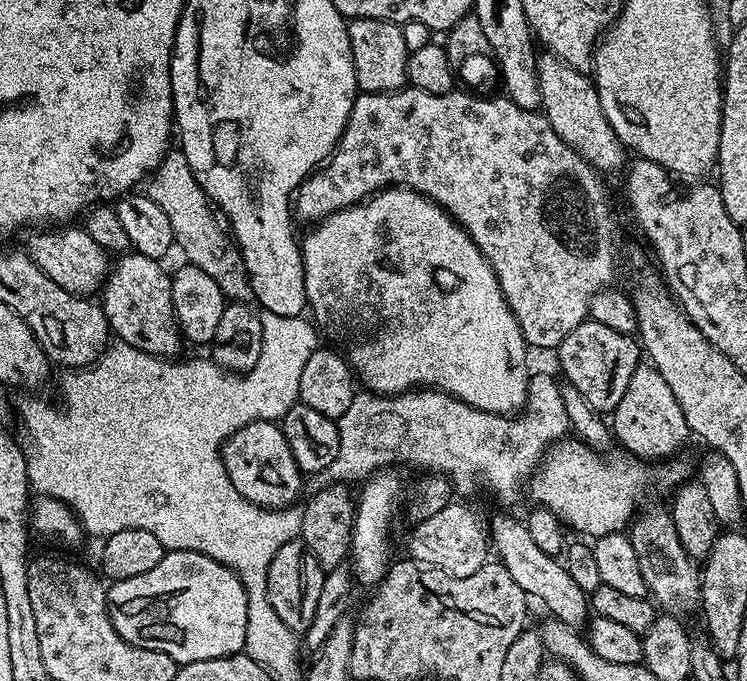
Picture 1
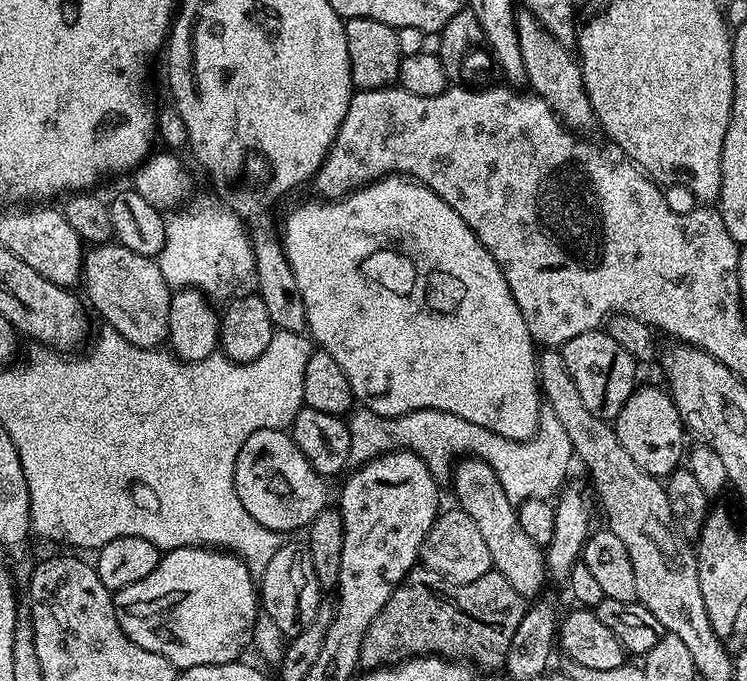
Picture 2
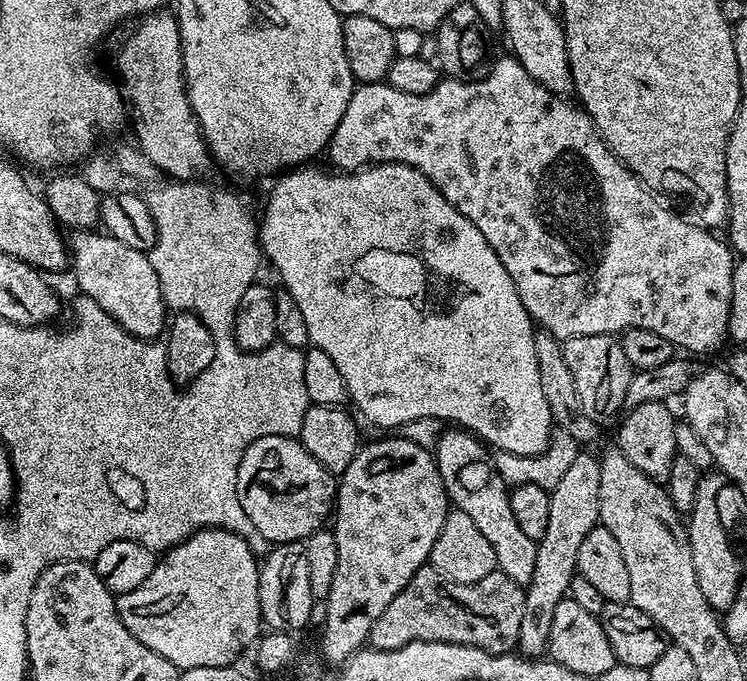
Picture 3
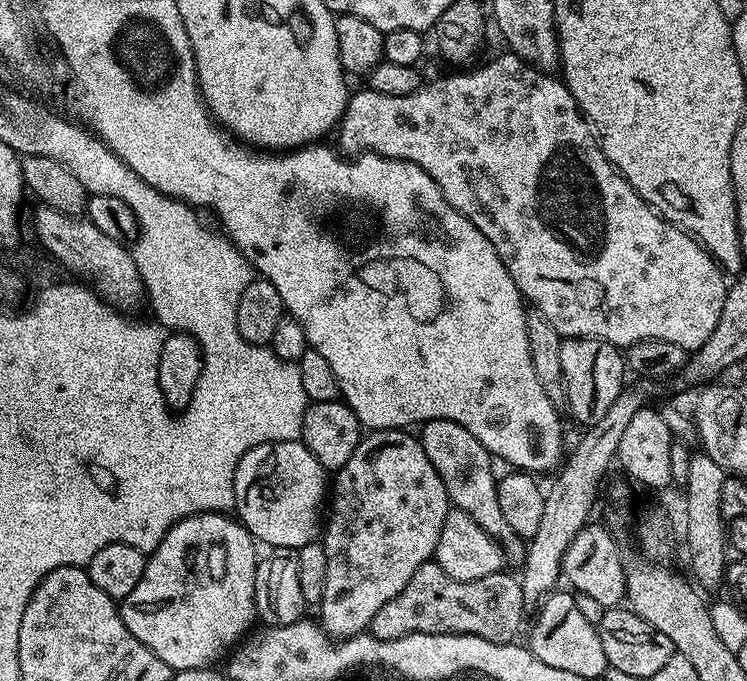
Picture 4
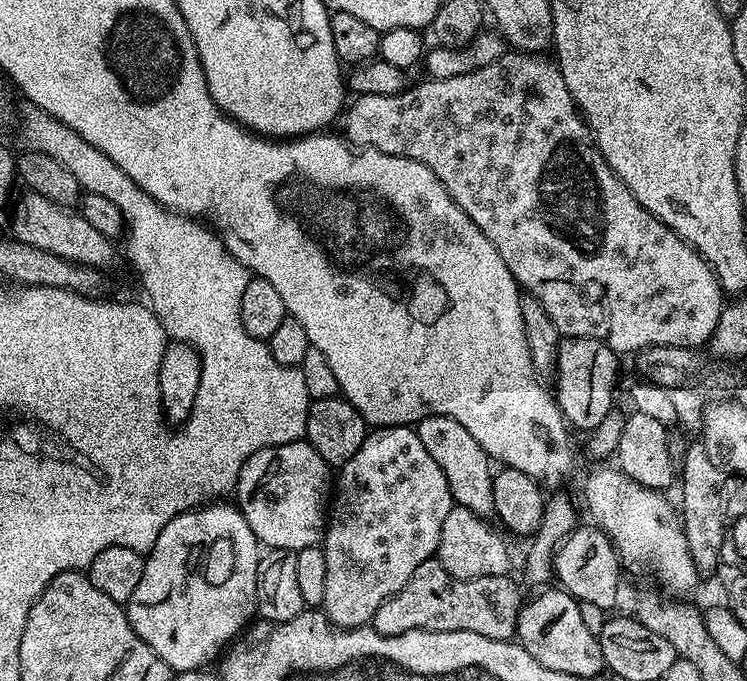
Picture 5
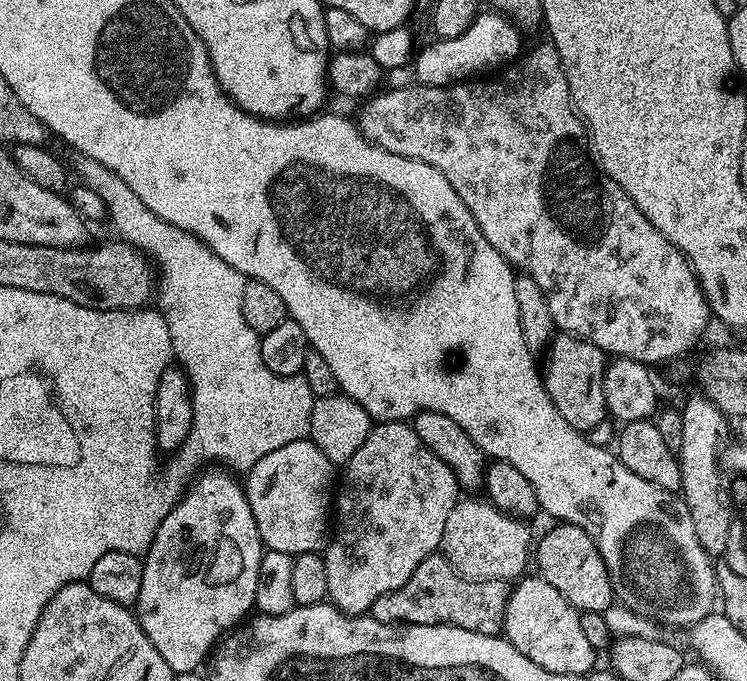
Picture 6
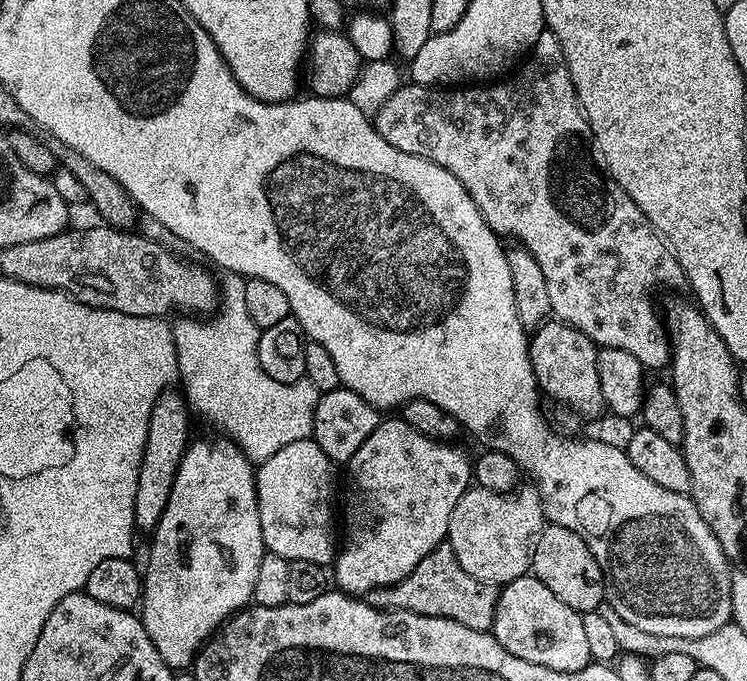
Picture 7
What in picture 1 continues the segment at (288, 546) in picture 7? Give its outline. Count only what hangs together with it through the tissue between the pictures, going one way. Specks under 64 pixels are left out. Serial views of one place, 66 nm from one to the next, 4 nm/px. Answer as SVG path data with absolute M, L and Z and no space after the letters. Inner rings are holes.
M256 420L233 432L222 444L224 469L235 486L251 504L288 504L300 492L302 473L296 467L284 437L283 427L270 420Z

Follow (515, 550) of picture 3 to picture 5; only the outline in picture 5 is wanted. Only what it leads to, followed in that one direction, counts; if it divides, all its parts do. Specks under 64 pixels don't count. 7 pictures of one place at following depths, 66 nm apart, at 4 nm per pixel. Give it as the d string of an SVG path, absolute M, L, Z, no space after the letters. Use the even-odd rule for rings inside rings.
M445 415L424 417L416 425L416 433L422 446L429 451L434 462L442 468L447 485L450 486L453 503L479 516L491 517L494 514L494 468L491 468L491 466L493 467L491 457L485 454L474 436L464 426L459 425L454 418L447 418Z

